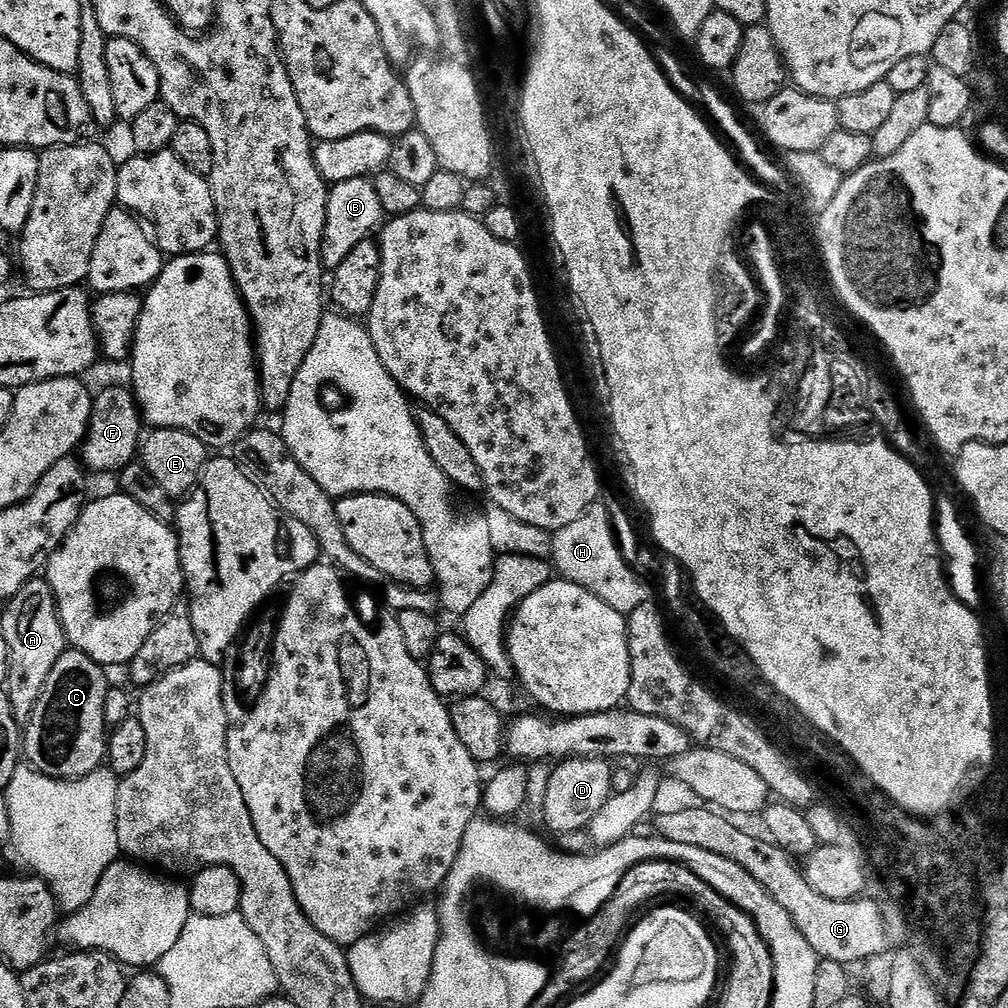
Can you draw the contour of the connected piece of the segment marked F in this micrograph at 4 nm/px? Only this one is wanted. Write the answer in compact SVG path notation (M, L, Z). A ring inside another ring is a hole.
M131 387L104 388L95 393L88 434L82 445L82 463L89 473L119 473L137 459L142 444L142 417L136 407L136 394Z

